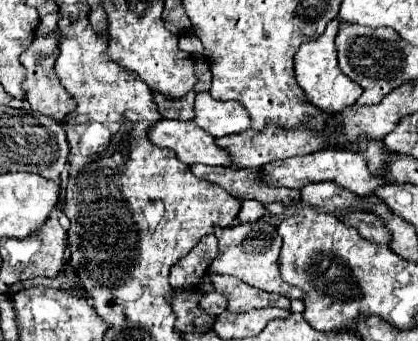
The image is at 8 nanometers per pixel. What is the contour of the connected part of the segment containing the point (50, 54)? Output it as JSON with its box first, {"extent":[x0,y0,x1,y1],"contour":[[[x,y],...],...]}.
{"extent":[21,31,75,123],"contour":[[[51,31],[49,35],[37,35],[33,39],[33,43],[27,47],[27,51],[21,55],[21,63],[27,69],[25,91],[27,91],[27,101],[29,101],[31,109],[39,111],[39,113],[43,113],[47,117],[53,117],[59,123],[63,123],[65,115],[73,111],[75,99],[59,83],[59,79],[57,79],[57,75],[53,71],[53,63],[55,63],[57,55],[59,55],[59,41],[61,41],[61,35],[57,31]]]}

